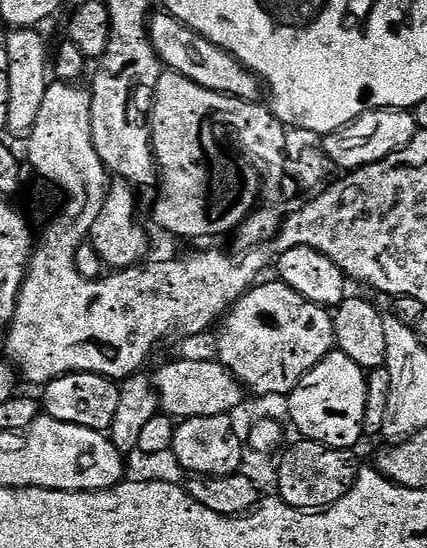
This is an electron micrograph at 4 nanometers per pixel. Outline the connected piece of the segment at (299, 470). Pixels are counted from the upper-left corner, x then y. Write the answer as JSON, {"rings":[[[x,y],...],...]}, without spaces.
{"rings":[[[298,440],[298,443],[288,450],[281,455],[283,458],[278,466],[276,490],[277,497],[281,498],[284,504],[297,510],[321,512],[329,510],[332,504],[336,504],[336,500],[340,500],[352,488],[360,462],[353,458],[355,455],[351,451],[337,450],[309,440]]]}

